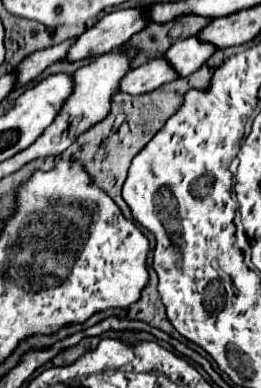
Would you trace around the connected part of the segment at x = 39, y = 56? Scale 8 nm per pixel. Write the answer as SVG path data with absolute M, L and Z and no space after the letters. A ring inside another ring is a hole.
M69 39L69 41L63 41L59 45L53 45L53 47L47 47L47 49L41 49L41 51L35 51L33 55L29 55L27 59L23 59L19 63L19 85L25 85L29 81L33 81L35 77L39 77L51 63L57 63L57 61L63 61L67 57L67 51L69 47L75 43L77 39Z

